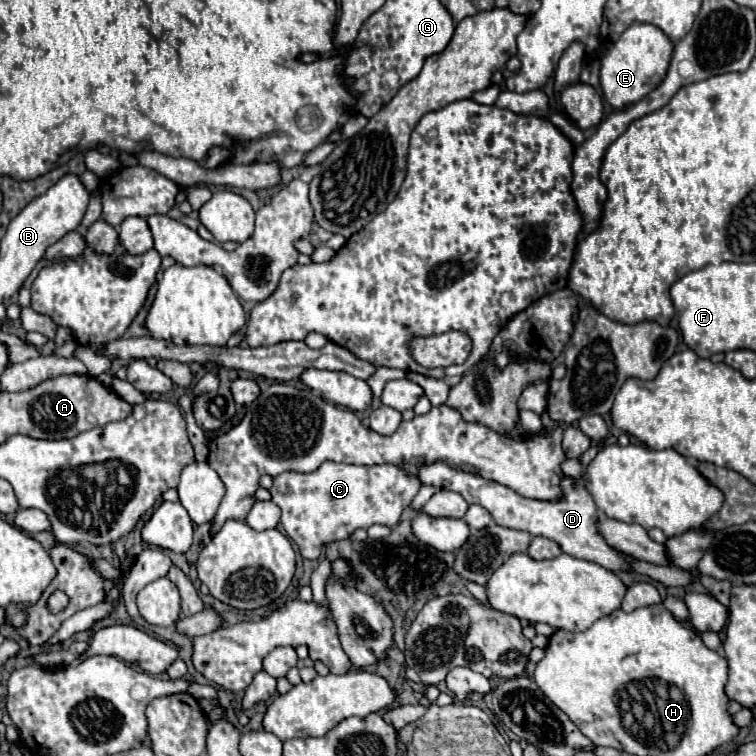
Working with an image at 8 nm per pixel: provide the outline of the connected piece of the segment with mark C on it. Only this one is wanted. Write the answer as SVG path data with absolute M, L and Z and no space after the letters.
M323 462L309 474L283 472L275 476L269 492L271 502L281 510L281 526L285 534L299 546L303 558L315 560L325 544L347 540L357 528L367 530L373 524L389 528L395 526L419 488L419 478L403 466L353 466Z

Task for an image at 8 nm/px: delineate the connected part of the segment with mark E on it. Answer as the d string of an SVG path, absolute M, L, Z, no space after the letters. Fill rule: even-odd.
M633 22L619 36L613 48L601 58L601 88L607 102L613 108L621 110L639 102L643 96L655 90L667 74L671 54L673 54L673 42L661 28L647 22Z

